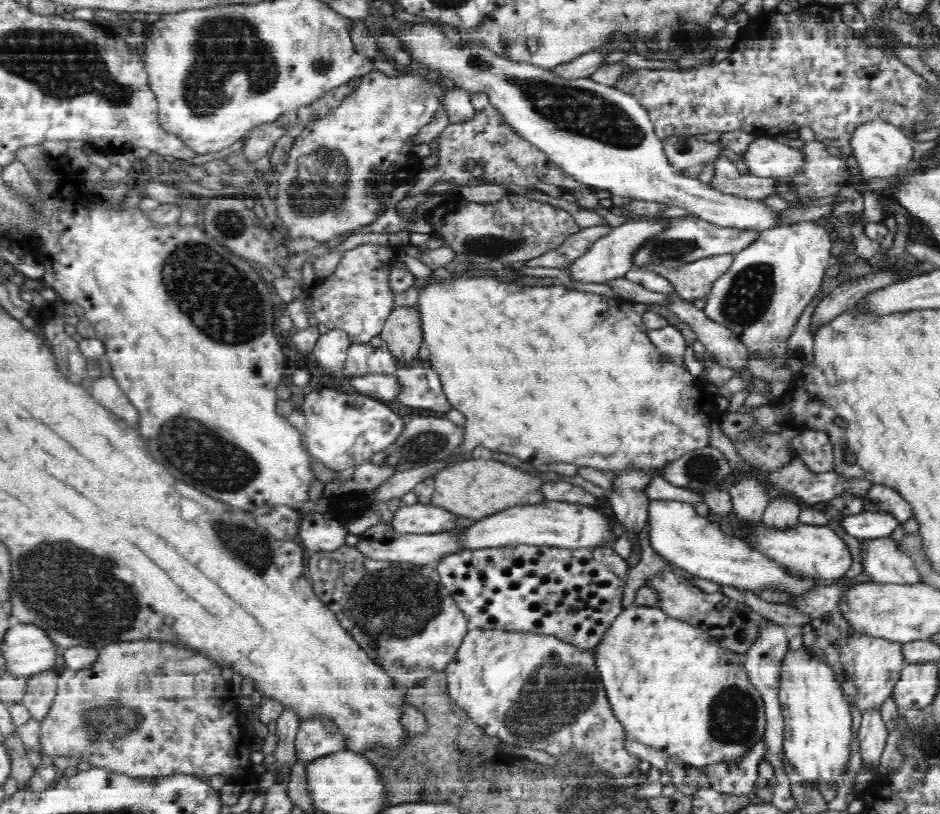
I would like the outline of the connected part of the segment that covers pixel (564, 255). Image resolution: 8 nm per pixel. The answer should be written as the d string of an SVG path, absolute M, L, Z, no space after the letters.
M606 223L604 225L581 228L578 232L571 234L564 240L558 248L546 252L532 258L525 266L529 267L548 267L557 269L567 269L576 260L579 259L591 247L591 244L598 238L606 236L611 230L611 226Z

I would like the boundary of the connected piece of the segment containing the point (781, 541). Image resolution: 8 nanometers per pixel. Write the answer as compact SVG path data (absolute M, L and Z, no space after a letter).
M730 507L728 511L709 510L705 521L727 530L728 535L740 538L756 548L758 551L771 556L772 559L779 560L784 567L792 568L792 571L800 571L803 574L823 575L827 578L842 577L851 566L853 559L845 545L845 542L826 525L813 525L812 523L793 523L790 527L768 527L763 519L744 519L735 507Z

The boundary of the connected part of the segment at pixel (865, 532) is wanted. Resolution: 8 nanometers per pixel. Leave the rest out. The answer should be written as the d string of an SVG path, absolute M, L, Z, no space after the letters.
M863 510L859 514L841 515L840 524L846 534L862 540L891 535L901 523L887 511Z

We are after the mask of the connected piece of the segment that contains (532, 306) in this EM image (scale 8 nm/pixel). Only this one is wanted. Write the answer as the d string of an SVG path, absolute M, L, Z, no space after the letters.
M432 272L428 278L418 280L420 293L413 308L416 308L416 312L420 315L423 341L431 354L429 364L439 373L443 391L453 408L463 412L467 418L464 424L465 439L459 450L473 450L475 446L482 445L493 452L504 452L528 460L534 466L564 460L576 466L594 466L608 472L626 466L647 466L660 472L668 462L680 458L684 452L709 444L710 435L706 426L712 420L712 416L698 412L700 403L704 401L703 392L698 389L696 377L688 372L686 366L674 364L651 341L649 330L645 328L643 322L643 314L647 311L648 304L638 303L625 297L616 299L604 294L568 289L562 284L522 286L503 279L506 277L499 278L494 275L438 278Z

